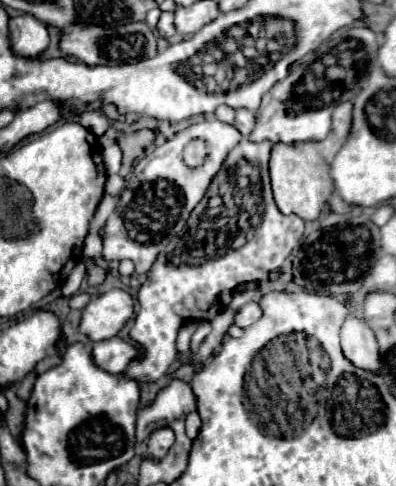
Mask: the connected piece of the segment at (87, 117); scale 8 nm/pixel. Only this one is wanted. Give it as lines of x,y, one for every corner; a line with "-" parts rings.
96,105
96,107
98,107
96,111
82,111
82,113
78,115
78,121
80,121
86,129
90,129
94,135
100,137
100,135
108,129
108,117
102,115
100,105

